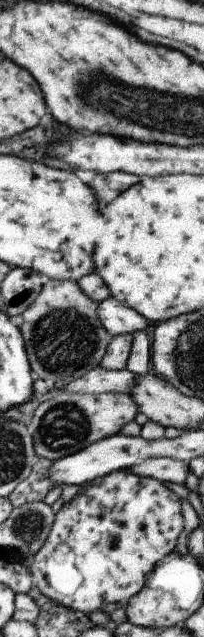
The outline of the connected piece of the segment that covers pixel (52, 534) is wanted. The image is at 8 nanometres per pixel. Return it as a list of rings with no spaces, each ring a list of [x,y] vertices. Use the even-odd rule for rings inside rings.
[[[128,468],[112,471],[80,487],[82,491],[68,503],[62,503],[54,513],[46,541],[33,555],[29,571],[31,586],[48,599],[84,615],[98,610],[108,613],[126,607],[126,603],[142,590],[154,565],[176,547],[184,525],[180,498],[164,483],[134,475]]]

